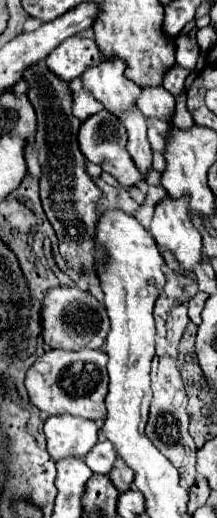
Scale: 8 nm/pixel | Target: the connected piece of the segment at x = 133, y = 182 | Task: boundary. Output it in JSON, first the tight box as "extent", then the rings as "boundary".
{"extent":[77,109,143,187],"boundary":[[[107,109],[91,115],[89,119],[85,119],[81,123],[81,129],[77,133],[77,141],[81,145],[81,153],[87,161],[91,163],[97,163],[101,165],[103,171],[107,171],[109,175],[113,175],[123,187],[137,187],[139,181],[143,181],[139,169],[135,169],[133,165],[133,159],[129,157],[129,151],[127,151],[127,133],[125,133],[125,127],[123,123],[113,115],[109,113]]]}

